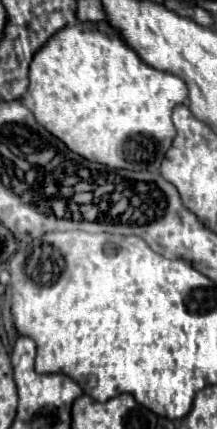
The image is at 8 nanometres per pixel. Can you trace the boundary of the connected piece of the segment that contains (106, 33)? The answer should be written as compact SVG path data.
M76 23L60 29L42 45L30 63L30 87L22 97L22 103L34 113L36 121L58 137L70 151L98 161L114 169L130 171L158 171L166 151L172 145L176 129L172 125L172 109L186 103L186 83L166 71L158 71L146 65L134 49L126 45L118 29L100 23Z

